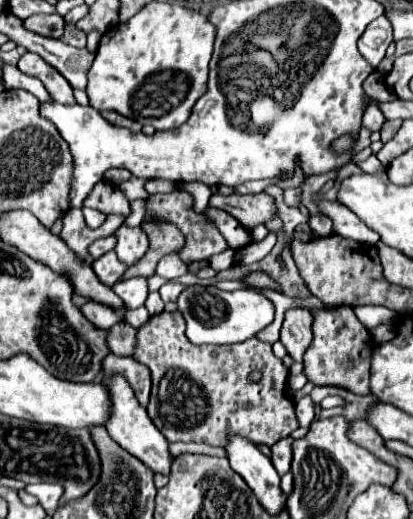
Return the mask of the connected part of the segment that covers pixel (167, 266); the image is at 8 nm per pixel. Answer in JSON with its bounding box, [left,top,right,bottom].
[156,254,187,280]

